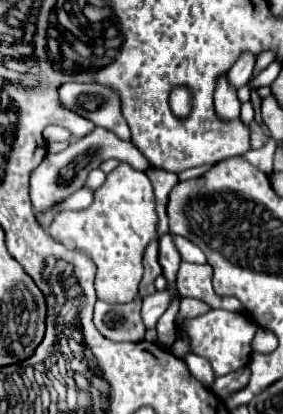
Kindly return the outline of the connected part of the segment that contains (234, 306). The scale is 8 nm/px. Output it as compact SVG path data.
M180 263L178 271L178 291L180 297L194 297L204 301L210 309L226 309L242 313L244 305L232 297L220 297L212 289L212 267L196 263Z

